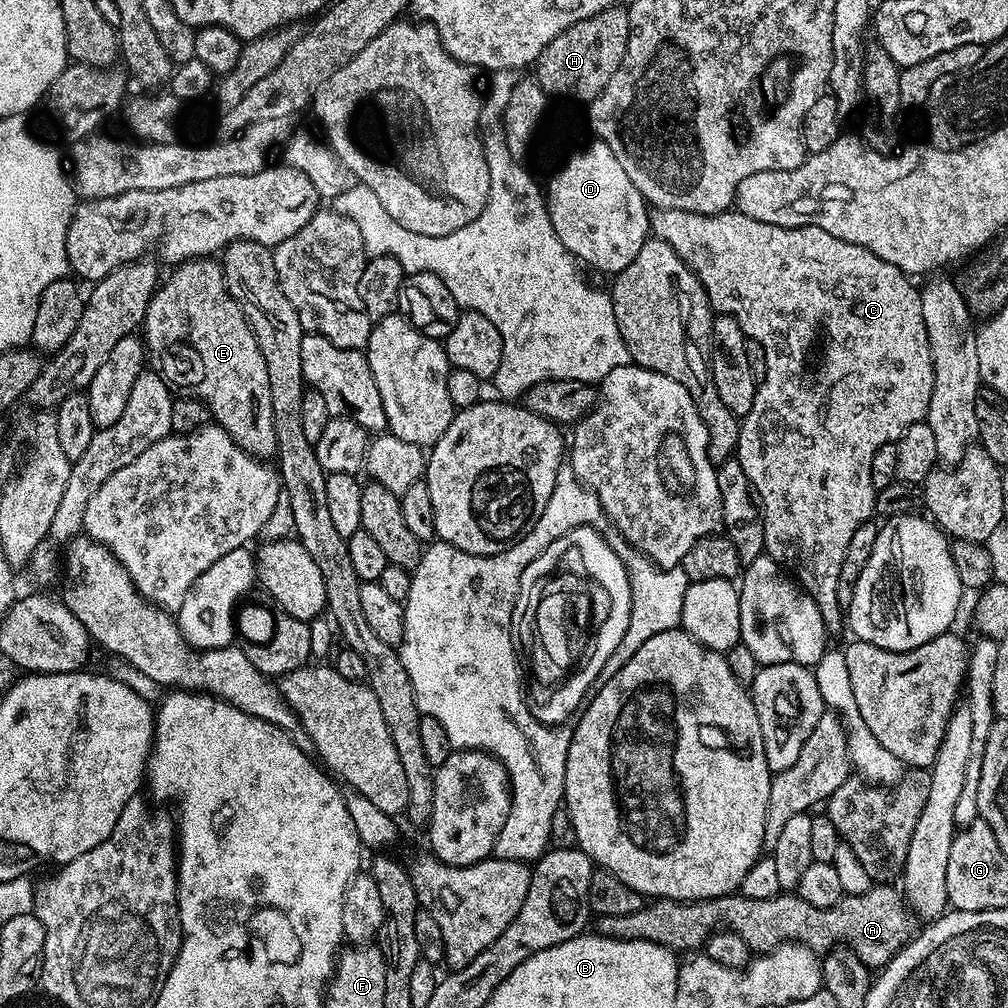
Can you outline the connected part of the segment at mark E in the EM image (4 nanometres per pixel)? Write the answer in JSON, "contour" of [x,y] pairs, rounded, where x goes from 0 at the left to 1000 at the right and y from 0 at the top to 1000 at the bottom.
{"contour":[[[210,256],[185,258],[174,263],[167,275],[151,293],[141,322],[141,336],[145,353],[172,386],[198,397],[210,409],[210,417],[217,421],[235,442],[255,456],[269,457],[274,450],[272,407],[268,404],[268,370],[264,368],[264,355],[256,347],[250,325],[222,283],[222,267]]]}

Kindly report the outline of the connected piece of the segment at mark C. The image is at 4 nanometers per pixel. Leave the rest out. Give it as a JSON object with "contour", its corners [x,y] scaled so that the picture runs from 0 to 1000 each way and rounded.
{"contour":[[[652,206],[645,214],[645,230],[650,237],[665,243],[673,256],[677,256],[677,260],[681,260],[684,268],[694,277],[707,311],[728,314],[732,323],[736,323],[739,334],[752,339],[756,347],[760,347],[760,375],[753,378],[744,411],[735,416],[734,434],[730,439],[728,454],[734,459],[736,466],[740,466],[740,474],[746,480],[754,510],[758,513],[760,551],[773,558],[775,563],[785,568],[790,578],[804,589],[804,593],[808,593],[815,609],[815,617],[822,628],[829,629],[829,626],[833,622],[836,624],[839,619],[838,600],[831,597],[831,565],[835,565],[835,554],[839,554],[839,542],[843,542],[847,526],[866,515],[869,502],[871,486],[865,481],[863,458],[867,458],[867,450],[871,450],[875,442],[888,440],[896,429],[903,427],[903,423],[918,416],[924,391],[927,389],[927,359],[924,357],[923,335],[920,334],[915,313],[914,287],[905,283],[908,281],[898,274],[895,268],[871,256],[871,252],[850,242],[835,240],[835,236],[827,236],[827,232],[819,232],[819,228],[812,224],[764,224],[760,220],[740,216],[740,212],[729,208],[697,214],[685,208]]]}

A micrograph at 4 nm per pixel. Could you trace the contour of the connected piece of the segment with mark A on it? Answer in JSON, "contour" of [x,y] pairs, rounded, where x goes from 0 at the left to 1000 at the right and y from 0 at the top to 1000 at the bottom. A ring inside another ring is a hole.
{"contour":[[[881,875],[866,876],[859,887],[836,888],[833,894],[822,901],[804,899],[792,887],[770,887],[774,889],[754,889],[749,893],[746,889],[714,889],[711,893],[657,893],[648,892],[637,903],[629,903],[629,907],[613,907],[612,909],[596,909],[590,914],[590,924],[597,929],[610,933],[640,933],[656,937],[672,946],[687,946],[697,941],[706,926],[717,919],[721,924],[731,925],[740,935],[740,938],[750,946],[767,944],[773,937],[798,937],[811,946],[820,945],[821,941],[840,938],[855,950],[862,962],[872,962],[889,949],[890,944],[898,939],[897,936],[905,929],[906,906],[903,904],[897,886],[892,880]]]}

